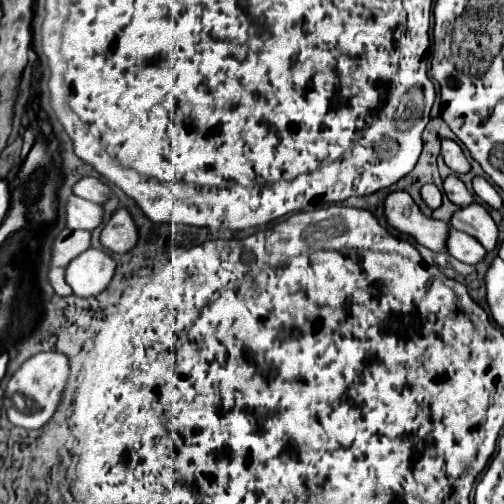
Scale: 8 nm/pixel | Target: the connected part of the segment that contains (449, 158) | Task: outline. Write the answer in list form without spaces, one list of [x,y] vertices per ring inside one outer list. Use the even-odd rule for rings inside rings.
[[[442,140],[442,158],[454,174],[468,174],[472,168],[464,150],[454,140]]]

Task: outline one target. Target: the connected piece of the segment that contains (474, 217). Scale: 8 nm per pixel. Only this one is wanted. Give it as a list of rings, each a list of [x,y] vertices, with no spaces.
[[[472,204],[468,208],[460,208],[452,216],[452,226],[460,232],[474,236],[488,252],[492,252],[498,244],[498,226],[488,214],[488,210],[480,204]]]

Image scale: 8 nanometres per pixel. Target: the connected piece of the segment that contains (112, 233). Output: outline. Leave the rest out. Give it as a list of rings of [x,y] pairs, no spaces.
[[[118,208],[100,234],[104,248],[124,254],[138,244],[138,228],[126,208]]]

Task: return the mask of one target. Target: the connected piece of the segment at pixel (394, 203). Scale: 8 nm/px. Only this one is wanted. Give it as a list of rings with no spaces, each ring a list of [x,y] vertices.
[[[392,192],[388,194],[384,202],[384,212],[388,218],[388,224],[402,232],[416,238],[422,246],[434,250],[434,252],[446,252],[448,250],[448,234],[450,234],[450,222],[426,218],[408,192]]]

